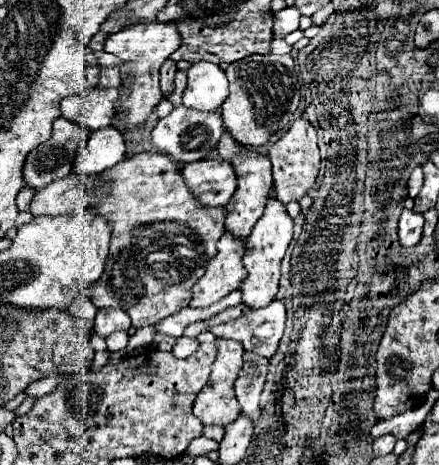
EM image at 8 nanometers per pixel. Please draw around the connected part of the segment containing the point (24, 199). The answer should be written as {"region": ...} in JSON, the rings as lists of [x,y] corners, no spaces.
{"region":[[[24,186],[24,188],[18,192],[16,204],[18,204],[18,210],[20,210],[20,212],[30,210],[30,200],[32,200],[32,196],[34,196],[34,190],[30,190],[28,186]]]}

